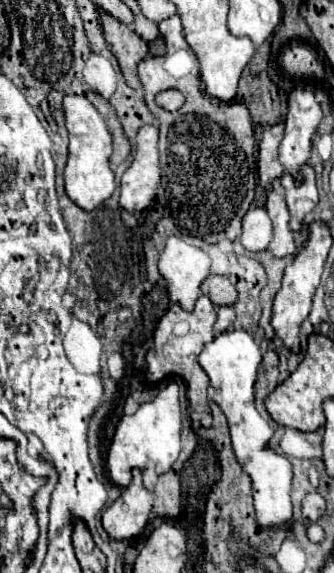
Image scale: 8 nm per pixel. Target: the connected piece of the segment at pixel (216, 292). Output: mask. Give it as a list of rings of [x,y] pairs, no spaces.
[[[209,275],[201,283],[201,291],[219,307],[237,303],[237,289],[235,289],[235,285],[227,277],[223,277],[223,275]]]

